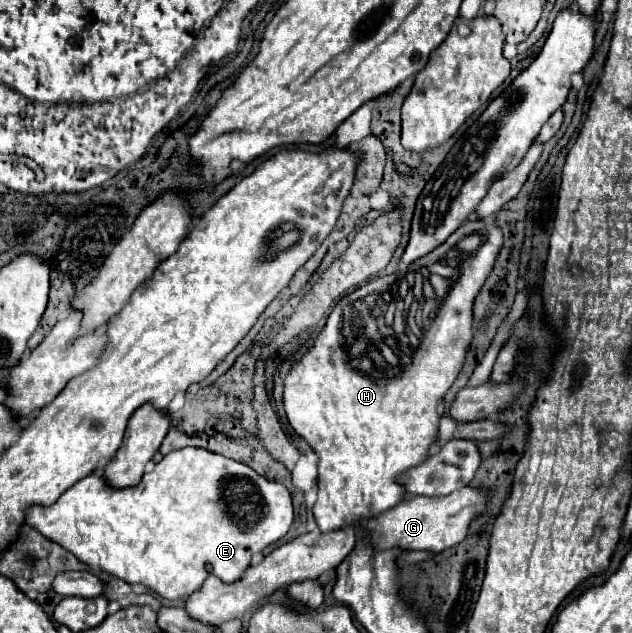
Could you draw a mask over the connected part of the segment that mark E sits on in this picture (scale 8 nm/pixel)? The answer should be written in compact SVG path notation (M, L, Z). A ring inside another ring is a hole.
M195 447L167 453L135 487L113 489L99 473L91 473L67 489L51 507L31 507L27 513L27 525L69 549L93 571L105 571L129 585L145 585L163 599L189 597L209 575L225 583L239 581L251 557L261 553L269 543L279 541L291 523L293 505L285 485L267 481L243 463Z

